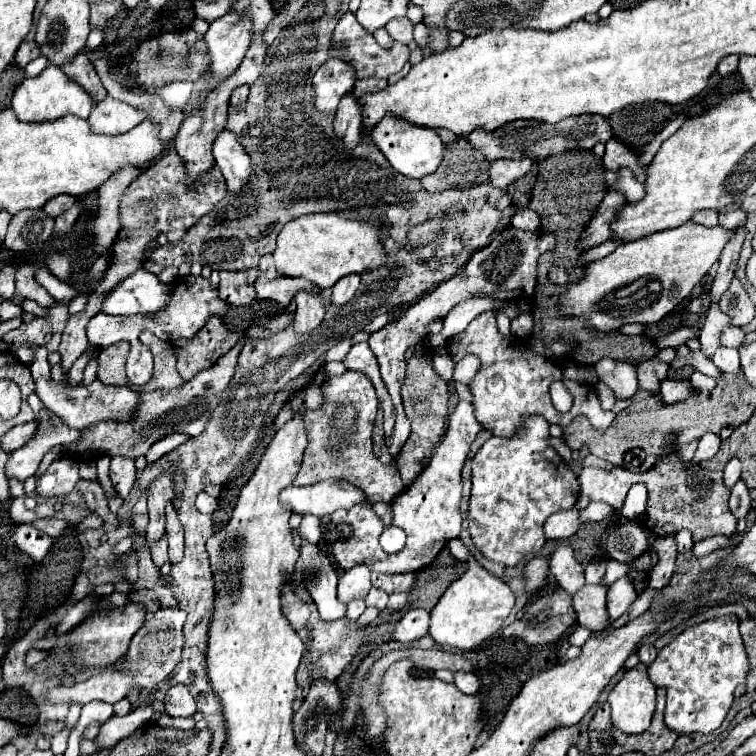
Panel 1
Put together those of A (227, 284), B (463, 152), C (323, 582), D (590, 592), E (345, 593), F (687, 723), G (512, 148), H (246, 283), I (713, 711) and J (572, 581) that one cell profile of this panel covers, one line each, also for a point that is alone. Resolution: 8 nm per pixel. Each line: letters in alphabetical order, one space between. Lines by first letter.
A H
B
C
D
E
F I
G
J

